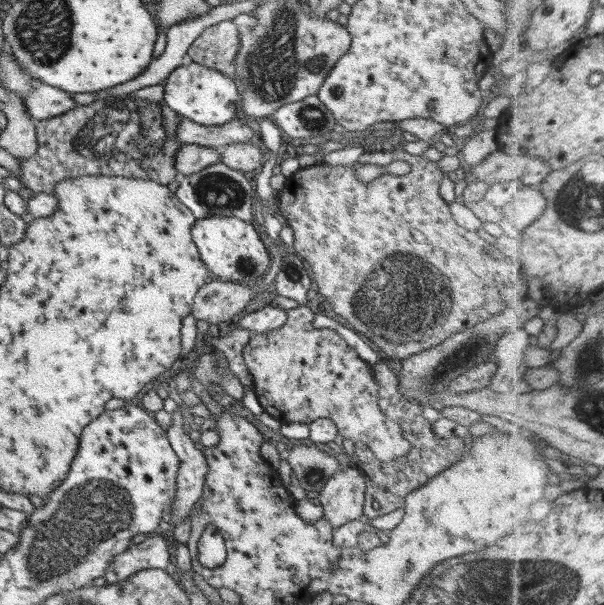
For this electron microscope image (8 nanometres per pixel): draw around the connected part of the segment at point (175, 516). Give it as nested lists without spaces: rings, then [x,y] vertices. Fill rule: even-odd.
[[[177,406],[170,416],[171,421],[167,426],[166,436],[171,449],[179,460],[174,507],[170,509],[170,523],[168,523],[175,527],[185,518],[191,511],[193,504],[199,499],[208,465],[202,456],[202,451],[197,450],[193,446],[191,438],[183,432],[185,421],[181,415],[181,408]]]

